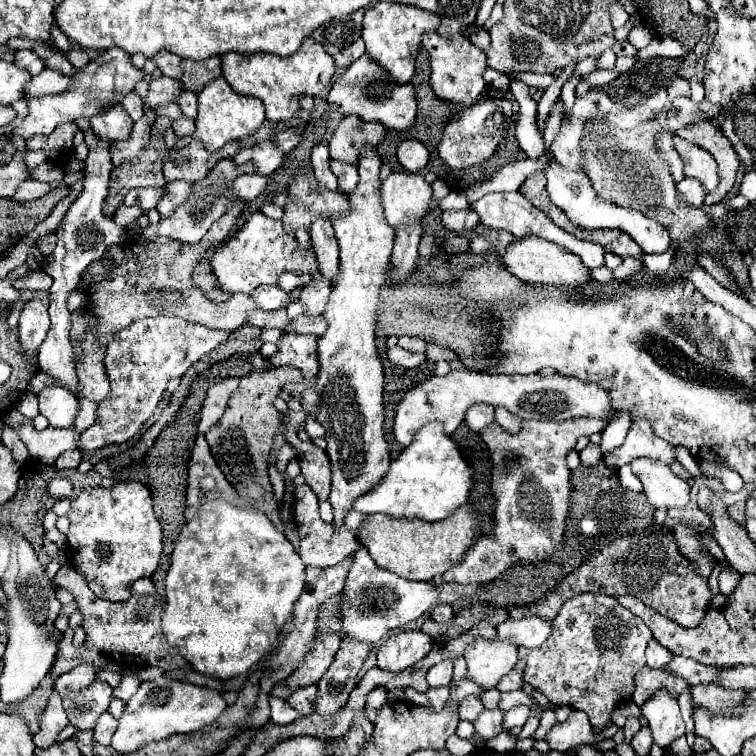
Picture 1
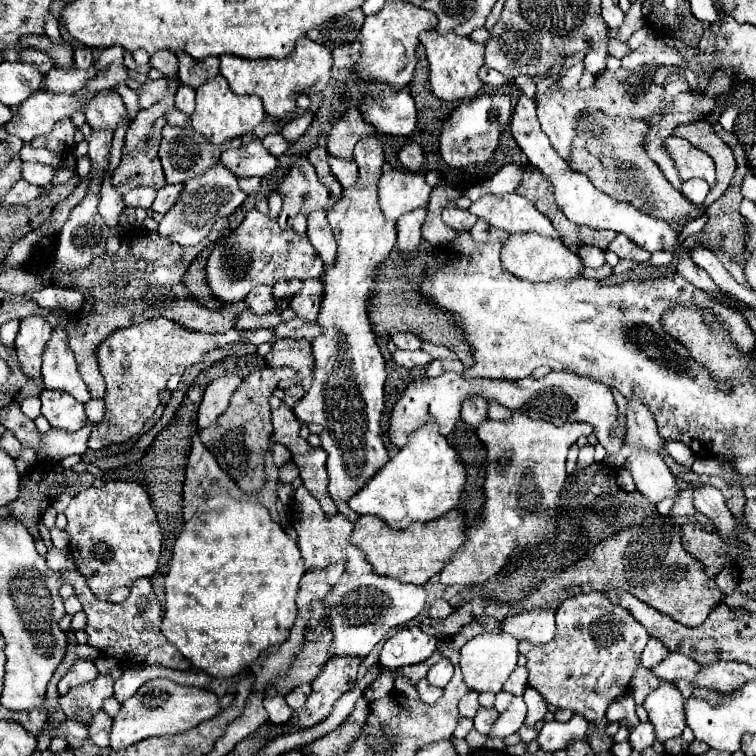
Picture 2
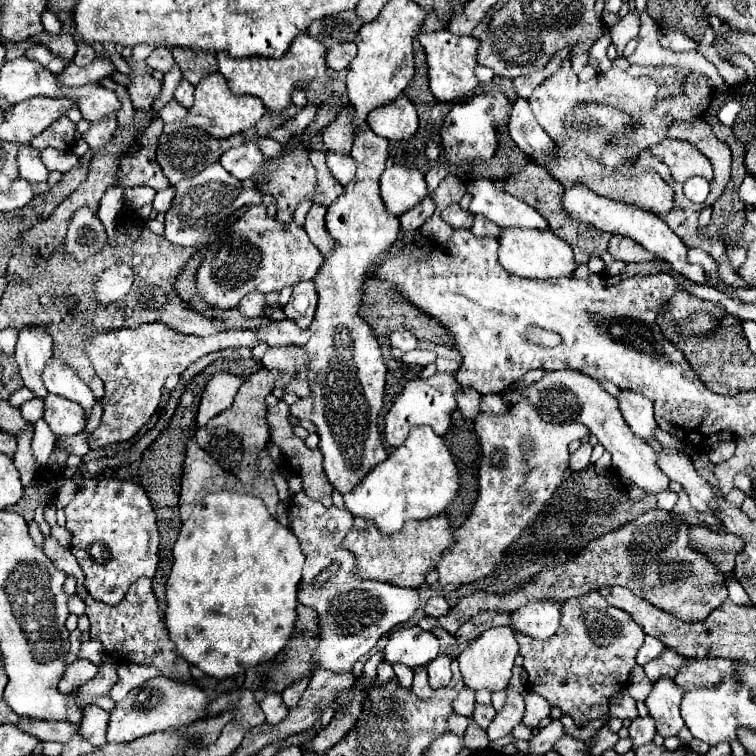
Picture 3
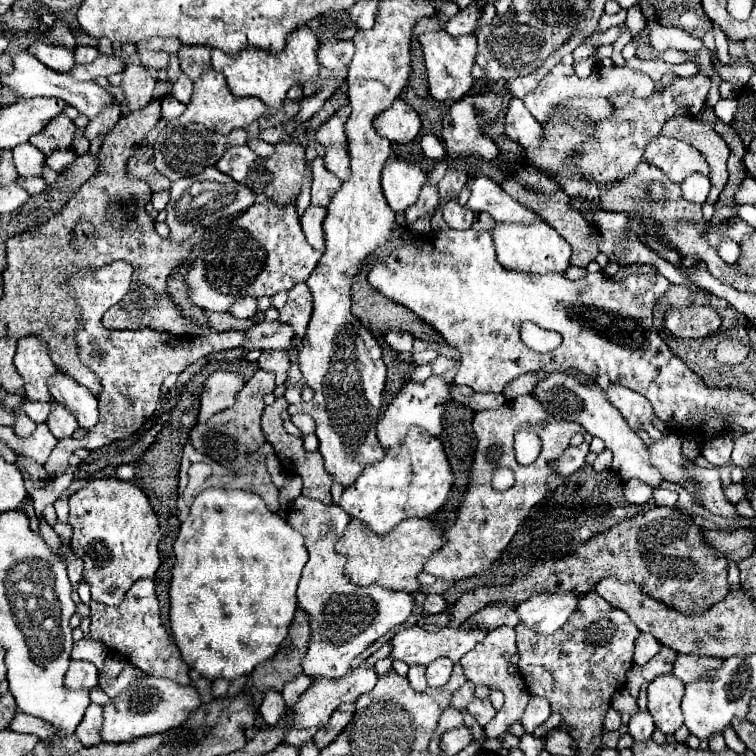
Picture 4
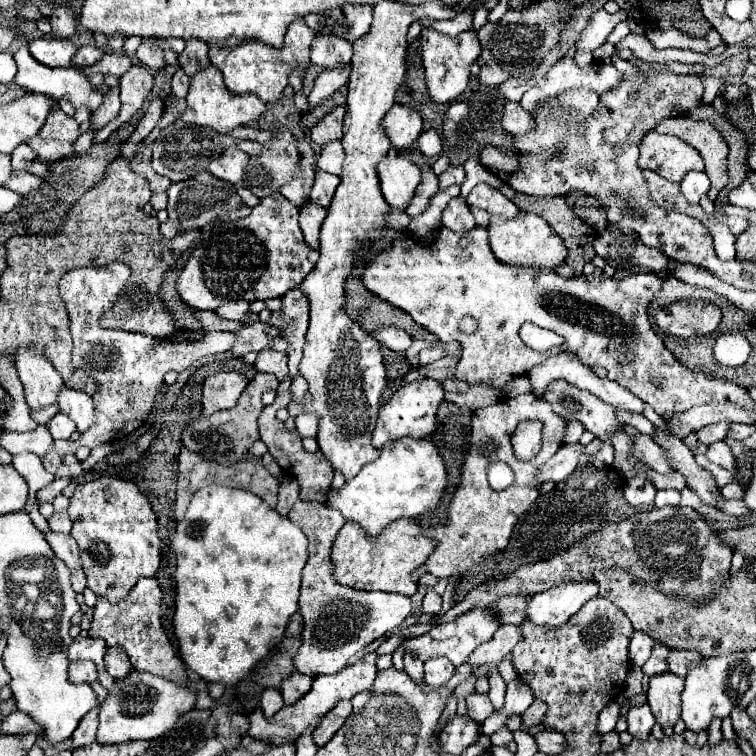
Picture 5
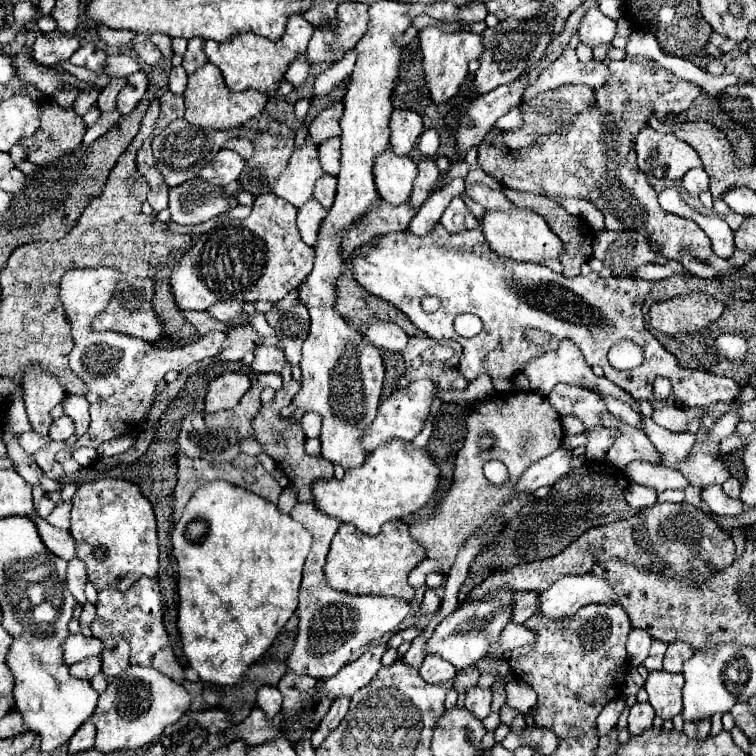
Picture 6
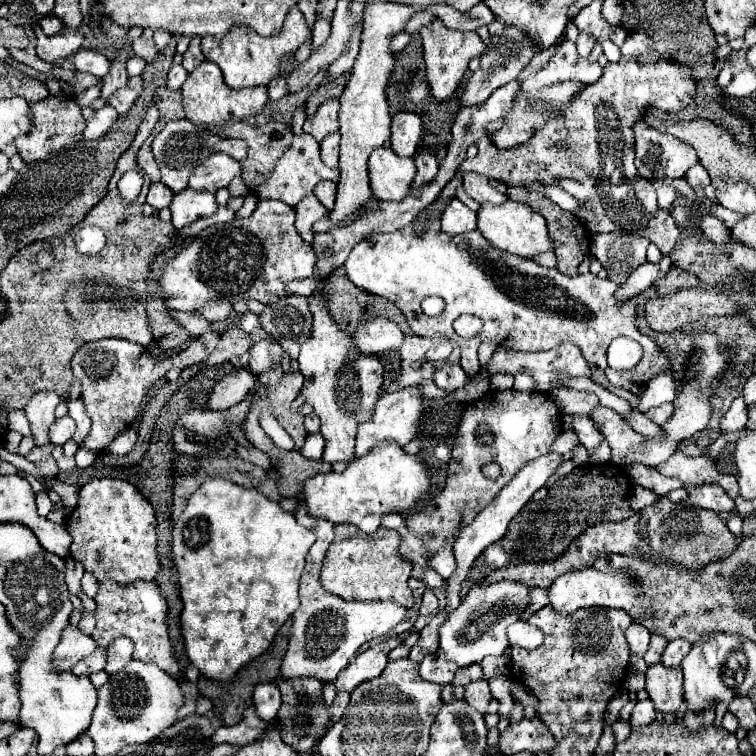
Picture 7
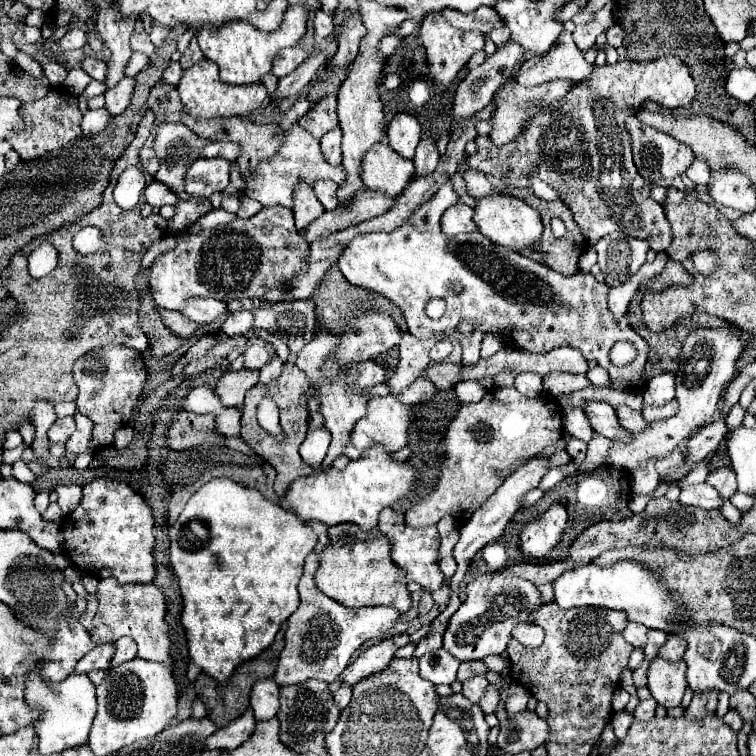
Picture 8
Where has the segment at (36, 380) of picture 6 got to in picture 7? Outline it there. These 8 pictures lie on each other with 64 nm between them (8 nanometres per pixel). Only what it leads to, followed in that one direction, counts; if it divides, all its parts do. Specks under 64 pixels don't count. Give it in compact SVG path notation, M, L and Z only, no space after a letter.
M38 392L38 396L34 396L24 408L32 428L32 436L36 440L36 448L46 446L50 442L48 428L54 422L54 408L58 406L58 402L60 398L54 392Z

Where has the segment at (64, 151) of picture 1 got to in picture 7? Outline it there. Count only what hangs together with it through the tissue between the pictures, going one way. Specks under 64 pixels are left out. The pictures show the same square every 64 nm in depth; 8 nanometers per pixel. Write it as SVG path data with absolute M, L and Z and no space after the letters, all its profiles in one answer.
M48 96L46 100L30 104L30 116L32 116L32 128L26 136L20 136L14 144L22 156L24 162L28 160L44 160L46 152L58 152L72 142L82 140L84 130L84 118L80 112L80 106L70 96Z

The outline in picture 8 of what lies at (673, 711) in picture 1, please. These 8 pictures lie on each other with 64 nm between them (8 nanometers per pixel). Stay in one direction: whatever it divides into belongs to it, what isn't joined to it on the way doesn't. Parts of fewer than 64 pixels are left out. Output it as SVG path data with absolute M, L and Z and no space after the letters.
M660 656L652 660L648 670L648 688L654 696L654 700L666 708L680 706L684 690L688 686L686 682L686 662L668 662Z

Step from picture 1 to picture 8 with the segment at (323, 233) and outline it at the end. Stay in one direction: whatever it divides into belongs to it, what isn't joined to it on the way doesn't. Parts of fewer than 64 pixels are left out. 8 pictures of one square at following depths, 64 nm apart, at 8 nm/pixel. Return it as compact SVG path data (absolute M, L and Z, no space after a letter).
M300 180L294 188L292 210L294 210L294 216L296 216L296 228L298 230L306 228L312 220L316 220L324 212L324 206L316 200L312 186L306 180Z

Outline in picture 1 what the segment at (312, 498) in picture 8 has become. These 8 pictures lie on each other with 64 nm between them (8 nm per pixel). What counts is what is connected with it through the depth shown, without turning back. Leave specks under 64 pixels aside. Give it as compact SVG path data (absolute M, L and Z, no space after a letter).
M428 422L416 432L412 444L390 462L386 476L372 490L356 498L352 508L362 514L382 512L392 518L420 518L424 522L438 522L448 518L468 500L470 488L470 468L464 462L456 442L444 434L440 422Z

